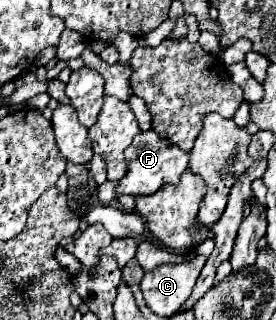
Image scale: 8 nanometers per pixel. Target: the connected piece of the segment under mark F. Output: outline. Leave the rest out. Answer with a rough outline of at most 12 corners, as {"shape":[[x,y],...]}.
{"shape":[[146,130],[124,150],[120,194],[176,184],[188,152]]}

